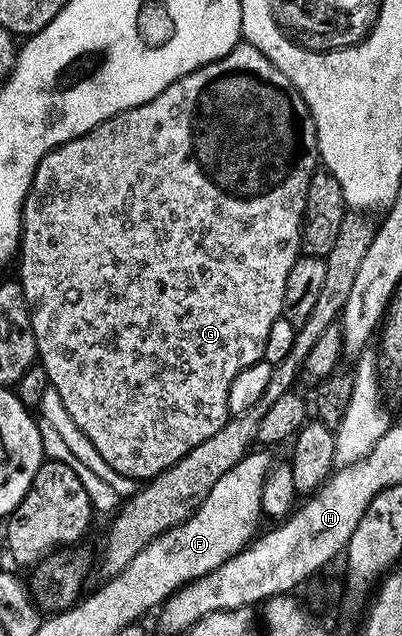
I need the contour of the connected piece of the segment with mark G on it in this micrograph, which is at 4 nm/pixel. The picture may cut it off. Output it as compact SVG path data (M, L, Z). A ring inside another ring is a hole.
M240 41L239 45L232 48L223 58L218 58L215 62L205 64L201 68L181 76L173 84L169 84L169 88L165 88L165 92L153 96L153 100L128 110L122 110L120 114L115 114L109 120L97 124L89 132L61 144L56 150L45 155L41 164L37 164L37 172L33 176L27 199L23 205L23 236L19 239L17 251L17 263L19 262L17 278L23 287L22 301L31 309L31 327L39 349L37 358L45 368L50 389L58 392L61 396L61 404L65 404L69 416L73 416L77 428L81 428L81 432L85 432L85 436L89 436L89 440L93 440L93 448L97 448L97 452L101 452L101 456L105 456L105 464L111 465L113 472L121 472L121 476L129 476L136 480L150 480L177 460L181 460L181 456L185 456L190 450L197 448L197 444L201 444L201 440L209 440L209 436L216 434L227 422L229 417L227 401L233 380L241 370L263 361L265 340L269 337L269 328L273 328L273 320L283 317L285 280L289 276L289 268L293 268L293 264L301 256L299 234L303 231L307 189L309 180L319 165L317 132L313 124L313 116L309 112L301 92L297 92L297 88L289 80L289 76L285 76L285 72L281 72L281 68L277 68L277 64L273 64L273 60L269 60L261 52L257 52L257 48L253 48L245 41Z

